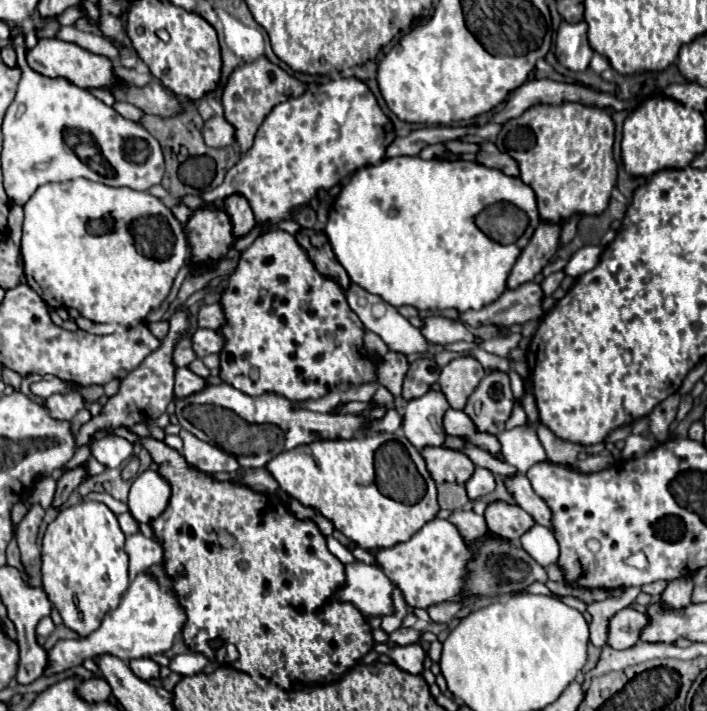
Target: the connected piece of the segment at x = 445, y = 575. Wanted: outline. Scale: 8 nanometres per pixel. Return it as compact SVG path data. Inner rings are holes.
M434 518L426 522L424 528L418 530L408 542L380 550L376 560L384 574L404 592L404 598L412 608L428 608L444 600L460 598L460 590L464 586L462 576L466 572L472 550L476 550L476 546L464 544L462 536L448 520Z

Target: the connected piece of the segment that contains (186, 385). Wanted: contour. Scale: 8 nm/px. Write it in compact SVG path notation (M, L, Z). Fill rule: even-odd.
M176 368L176 374L174 374L174 394L176 396L190 396L192 392L200 392L200 388L204 386L206 386L204 378L196 376L192 370Z

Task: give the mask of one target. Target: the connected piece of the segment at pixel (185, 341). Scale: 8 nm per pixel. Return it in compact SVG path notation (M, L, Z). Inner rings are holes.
M188 336L178 338L178 342L176 342L176 346L174 346L174 352L172 352L172 362L174 362L176 366L188 366L194 358L196 358L196 354L192 352L190 338L188 338Z

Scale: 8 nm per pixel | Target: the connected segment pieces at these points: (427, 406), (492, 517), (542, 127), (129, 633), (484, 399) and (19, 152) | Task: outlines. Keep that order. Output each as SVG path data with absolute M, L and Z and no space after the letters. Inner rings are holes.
M436 390L426 392L416 400L410 400L404 412L404 436L418 450L422 450L424 446L442 446L446 440L442 418L448 408L450 406L446 396Z
M502 500L488 504L484 510L484 520L496 536L508 538L512 542L516 542L534 524L532 516L528 516L520 506Z
M566 102L560 106L538 104L528 108L522 116L508 120L502 134L498 134L496 144L500 144L502 150L518 162L520 180L532 186L538 200L538 212L544 222L562 224L574 214L602 214L606 210L618 172L612 156L614 122L608 110L596 106L582 106L576 102Z
M144 572L136 576L136 580L128 586L122 596L118 608L108 612L100 624L100 628L86 638L74 640L58 640L46 654L48 664L44 668L44 676L52 676L64 672L68 668L80 666L88 658L100 658L104 654L112 654L124 662L134 658L146 658L154 654L162 654L172 648L174 640L180 636L184 626L184 610L180 608L174 592L162 592L154 578Z
M494 370L482 378L474 394L468 398L464 412L472 418L478 432L498 436L512 414L514 396L506 372Z
M16 46L16 54L22 68L22 80L2 126L4 190L12 204L24 206L36 188L46 182L64 182L74 178L88 178L106 186L126 186L132 190L148 190L150 186L160 184L164 176L162 150L158 140L140 122L122 118L114 108L106 106L88 90L82 90L64 78L48 78L32 72L24 56L20 56L20 46ZM64 130L80 130L92 136L104 160L102 172L92 170L90 164L84 162L82 168L70 168L74 150L64 142ZM16 160L22 168L16 168Z

